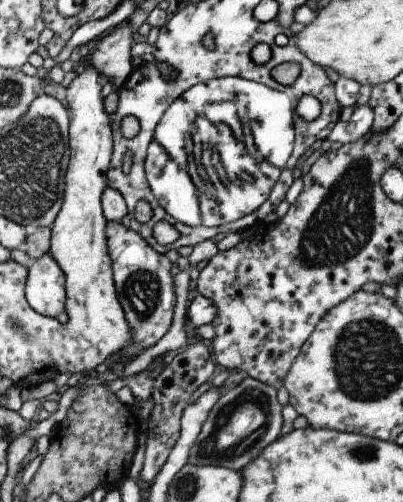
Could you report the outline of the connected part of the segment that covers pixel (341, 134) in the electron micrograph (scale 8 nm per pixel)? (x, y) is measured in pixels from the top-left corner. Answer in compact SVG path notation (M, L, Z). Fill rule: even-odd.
M367 104L355 107L349 121L337 122L328 139L331 141L341 141L348 144L361 139L372 128L374 113Z

